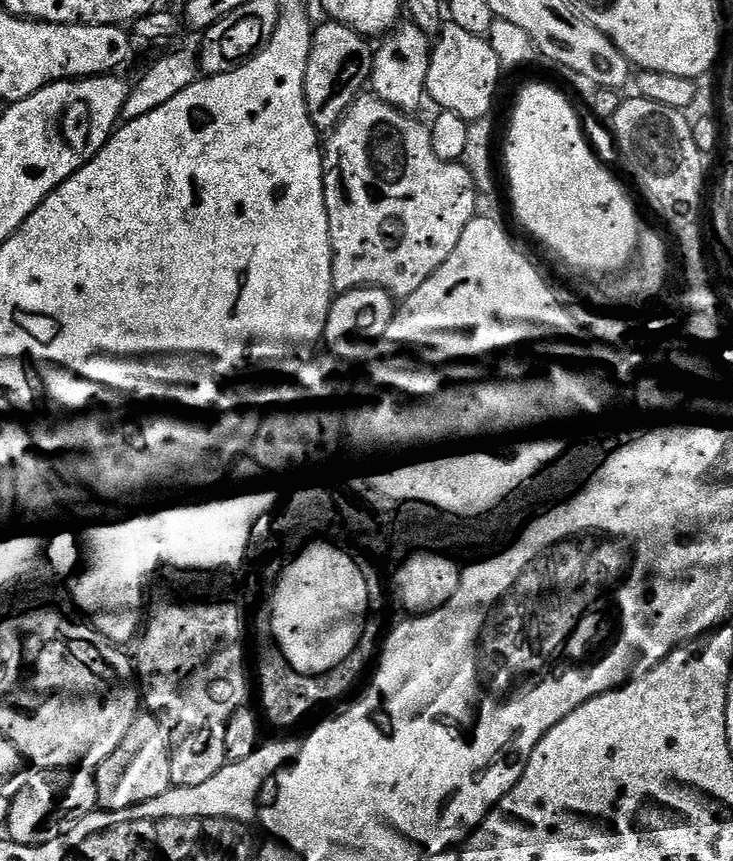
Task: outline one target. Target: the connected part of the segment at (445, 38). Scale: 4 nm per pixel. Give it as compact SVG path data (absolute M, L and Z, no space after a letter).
M448 22L441 27L432 44L432 57L426 85L430 100L441 109L452 111L461 119L471 122L491 113L492 99L500 84L500 59L487 38L470 34L462 26Z

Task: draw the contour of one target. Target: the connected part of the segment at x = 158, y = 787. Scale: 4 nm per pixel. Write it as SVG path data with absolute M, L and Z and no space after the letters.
M151 714L137 716L130 734L99 768L95 769L99 807L105 812L124 814L141 804L157 800L173 787L170 778L171 746L159 720Z

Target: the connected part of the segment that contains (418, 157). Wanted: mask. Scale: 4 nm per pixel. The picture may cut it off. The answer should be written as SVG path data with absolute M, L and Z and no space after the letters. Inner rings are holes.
M361 94L349 105L348 111L337 121L335 128L327 133L322 144L324 154L324 201L326 214L330 222L330 242L332 243L332 279L344 286L360 286L368 283L381 286L389 292L399 293L399 288L411 289L417 282L423 281L437 264L443 264L448 259L450 250L458 242L462 230L472 221L476 208L478 189L473 182L470 170L460 160L444 161L438 158L432 145L432 129L427 123L415 120L415 115L405 109L388 104L375 94Z

